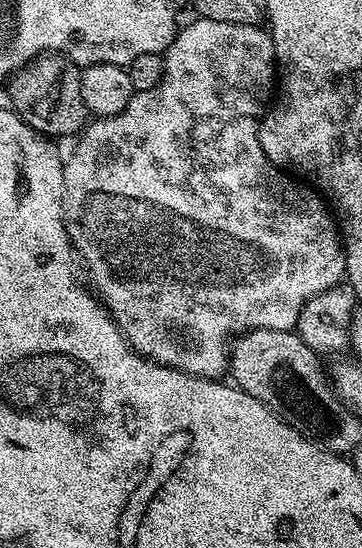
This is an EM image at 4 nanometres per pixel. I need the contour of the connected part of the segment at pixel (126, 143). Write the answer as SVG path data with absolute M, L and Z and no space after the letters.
M197 17L197 18L194 18L194 20L195 20L195 21L194 21L194 23L189 23L189 24L187 24L187 25L186 25L186 27L185 27L185 24L184 24L184 26L182 26L182 27L181 27L181 28L180 28L180 30L178 30L178 32L177 32L177 36L175 36L175 38L174 38L174 39L173 39L173 40L172 40L172 41L171 41L171 42L169 42L169 48L167 48L167 50L166 50L166 51L165 51L165 52L164 52L164 53L163 53L163 58L164 58L164 60L165 60L165 68L164 68L164 69L163 69L163 77L162 77L162 78L161 78L161 80L160 80L160 81L159 81L159 85L155 85L155 89L147 89L147 90L146 90L146 91L139 91L139 92L136 92L136 93L135 93L135 94L133 94L133 96L132 96L132 97L131 97L131 101L127 101L127 109L123 109L123 110L122 110L122 111L120 111L120 112L119 112L119 113L115 113L115 114L114 114L114 115L107 115L107 116L104 116L104 117L97 117L97 118L94 118L94 119L93 119L93 120L92 120L92 122L90 122L90 123L89 123L89 124L88 124L88 126L86 126L86 127L85 127L85 128L84 128L84 130L82 130L82 131L81 131L81 132L80 132L80 135L79 135L79 138L78 138L78 139L77 139L77 140L76 140L76 142L77 142L77 141L78 141L78 143L77 143L77 144L75 144L75 145L74 145L74 147L73 147L73 156L71 156L71 157L70 157L70 159L69 159L69 156L68 156L68 158L66 158L66 159L65 159L65 160L64 160L64 163L63 163L63 166L64 166L64 168L65 168L65 195L64 195L64 197L62 197L62 198L61 198L61 203L62 203L62 205L63 205L63 218L64 218L64 221L65 221L65 226L66 226L66 227L67 227L67 229L68 229L68 233L69 233L69 241L70 241L70 243L72 243L72 245L73 245L73 249L74 249L74 252L76 252L76 254L77 254L77 255L78 255L78 256L79 256L79 259L80 259L80 262L81 262L81 259L82 259L82 261L83 261L83 262L85 262L85 267L86 267L86 269L87 269L87 270L89 270L89 279L90 279L90 280L89 280L89 279L88 279L88 282L89 282L89 283L90 283L90 284L92 284L92 286L93 286L93 287L94 287L94 288L95 288L95 291L96 291L96 294L97 294L97 295L98 295L98 296L99 296L99 298L100 298L100 300L101 300L101 302L102 302L102 303L104 303L104 304L105 304L105 306L106 306L106 308L107 308L107 310L108 310L108 312L109 312L109 314L110 314L110 315L112 315L112 317L113 317L113 319L114 319L114 320L115 320L115 322L117 322L117 328L118 328L118 329L120 329L120 331L121 331L121 333L122 333L122 335L124 335L124 336L125 336L125 340L127 340L127 341L128 341L128 342L129 342L129 345L130 345L130 347L132 347L132 348L133 348L133 350L135 350L135 351L137 351L137 352L138 352L138 353L139 353L139 354L141 354L141 355L143 355L143 356L145 356L145 358L146 358L146 359L151 359L151 360L153 360L153 362L154 362L154 363L162 363L162 365L163 365L163 366L165 366L165 367L174 367L174 368L175 368L175 369L179 369L179 370L180 370L180 371L185 371L185 372L186 372L186 373L187 373L187 374L189 374L189 375L198 375L198 376L199 376L199 377L203 377L203 378L204 378L204 379L215 379L215 380L220 380L220 379L221 379L221 378L222 378L222 376L224 376L224 375L225 375L225 374L226 374L226 371L227 371L227 348L228 348L228 347L229 347L229 346L230 346L230 343L231 343L231 340L232 340L232 339L233 339L233 338L234 338L234 337L236 337L236 336L238 336L238 335L240 335L240 334L242 334L242 333L244 333L244 332L247 332L247 331L254 331L254 329L255 329L255 328L257 328L257 327L258 327L258 328L259 328L259 329L275 329L275 330L276 330L276 331L293 331L293 330L294 330L294 328L296 328L296 325L297 325L297 318L298 318L298 317L299 317L299 313L300 313L300 312L301 312L301 310L302 310L302 309L303 309L303 305L304 305L304 304L305 304L305 303L306 303L306 301L308 301L308 300L309 300L309 299L310 299L310 298L311 298L311 297L315 297L315 296L316 296L316 295L318 295L318 294L319 294L319 293L323 293L323 292L324 292L324 291L326 291L326 290L327 290L327 289L331 289L331 288L332 288L332 287L335 287L335 286L338 286L338 284L340 284L340 283L341 283L341 282L342 282L342 280L344 280L344 279L345 279L345 278L346 278L346 273L345 273L345 252L344 252L344 250L343 250L343 243L342 243L342 240L341 240L341 239L340 239L340 238L339 238L339 227L338 227L338 224L337 224L337 223L336 223L336 222L335 222L335 219L334 219L334 216L333 216L333 215L332 215L332 214L331 214L331 211L330 211L330 208L329 208L329 207L328 207L328 206L326 206L326 207L327 207L327 208L325 208L325 207L324 207L324 205L323 205L323 204L321 204L321 199L322 199L322 196L321 196L321 195L320 195L320 194L318 194L318 192L317 192L317 191L316 191L316 190L314 190L314 188L313 188L313 187L312 187L312 186L309 186L309 187L310 187L310 188L309 188L309 187L304 187L304 185L303 185L303 184L301 184L301 183L300 183L300 181L301 181L301 182L302 182L302 180L301 180L301 179L300 179L300 178L297 178L297 177L294 177L294 176L293 176L293 175L292 175L292 174L289 174L289 175L290 175L290 176L289 176L289 175L284 175L284 173L283 173L283 172L281 172L281 171L284 171L284 170L282 170L282 168L281 168L281 167L280 167L280 166L278 166L278 164L275 164L275 163L272 163L272 161L271 161L271 160L269 160L269 159L268 159L268 158L267 158L267 156L265 156L265 154L264 154L264 153L263 153L263 145L259 145L259 137L258 137L258 136L257 136L257 129L258 129L258 126L259 126L259 120L260 120L260 119L261 119L261 118L262 118L262 115L263 115L263 110L262 110L262 111L261 111L261 102L263 102L263 101L264 101L264 99L265 99L265 98L267 98L267 97L268 97L268 95L269 95L269 98L270 98L270 95L271 95L271 92L272 92L272 91L273 91L273 90L274 90L274 87L275 87L275 56L274 56L274 53L273 53L273 37L272 37L272 35L270 35L270 34L269 34L269 32L268 32L268 30L266 30L266 28L265 28L265 27L264 27L264 26L261 26L261 25L258 25L258 26L256 26L256 27L252 27L252 26L251 26L251 25L235 25L235 24L234 24L234 23L228 23L228 22L227 22L227 21L211 21L211 20L210 20L210 19L202 19L202 18L200 18L200 17Z

